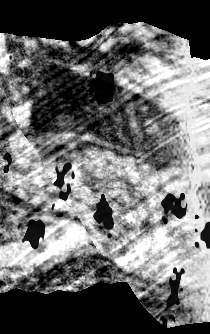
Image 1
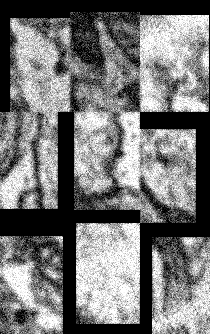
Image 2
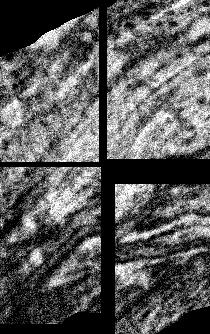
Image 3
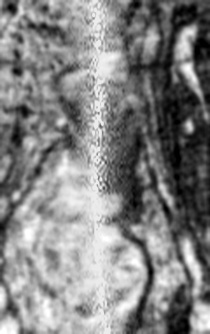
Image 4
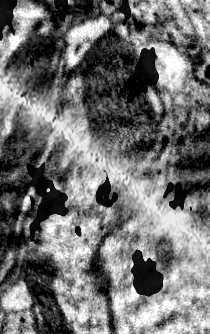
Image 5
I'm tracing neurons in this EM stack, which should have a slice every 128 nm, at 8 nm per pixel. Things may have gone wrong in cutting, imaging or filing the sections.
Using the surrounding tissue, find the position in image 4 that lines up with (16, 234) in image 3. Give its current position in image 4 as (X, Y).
(137, 75)

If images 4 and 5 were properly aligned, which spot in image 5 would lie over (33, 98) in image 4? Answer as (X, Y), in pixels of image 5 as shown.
(170, 104)

